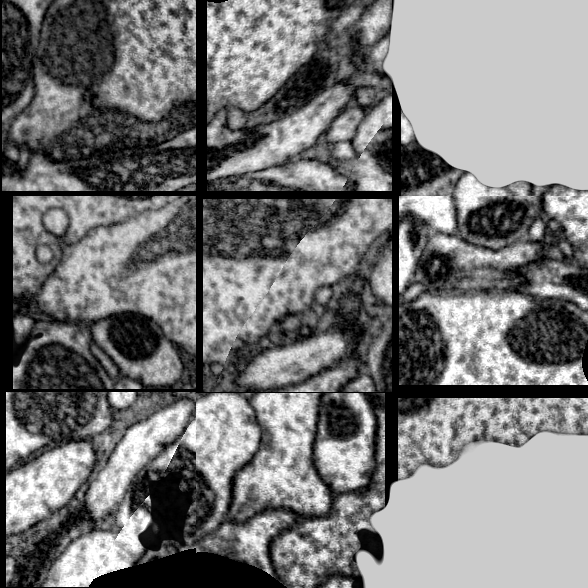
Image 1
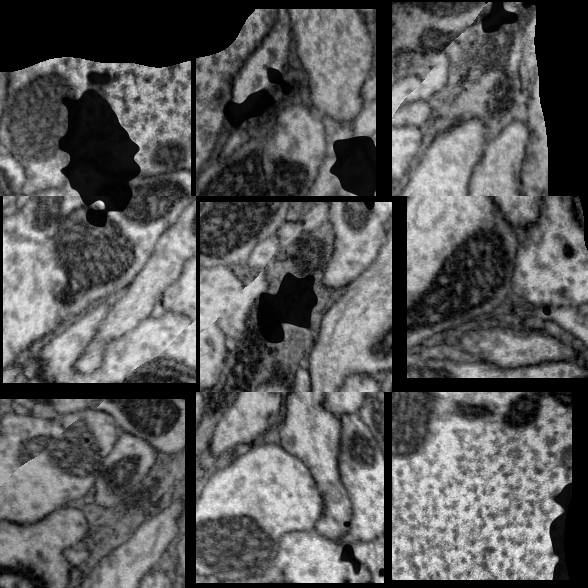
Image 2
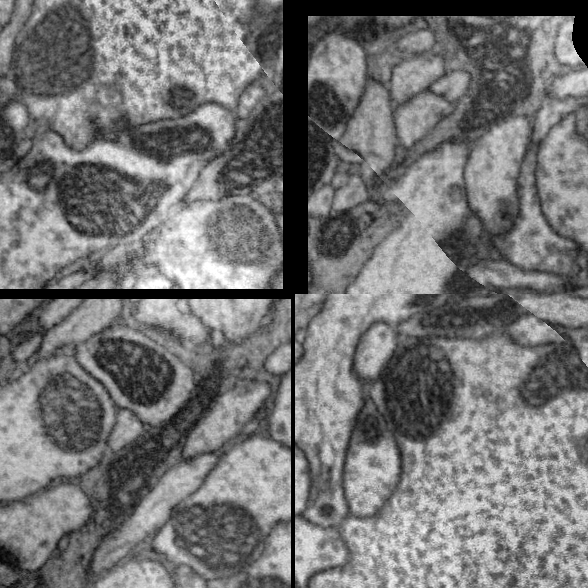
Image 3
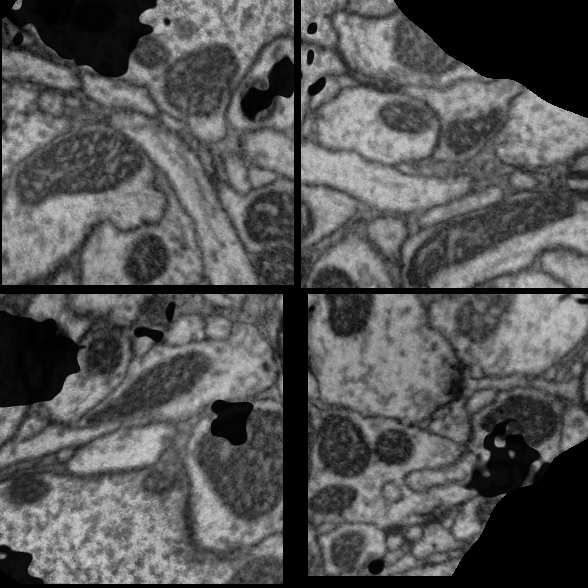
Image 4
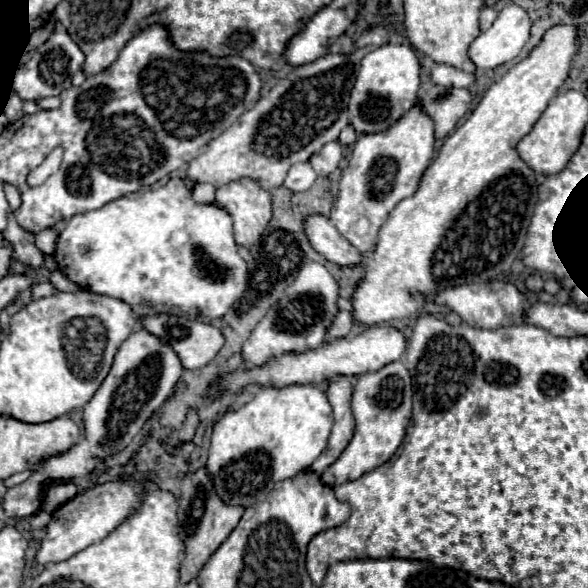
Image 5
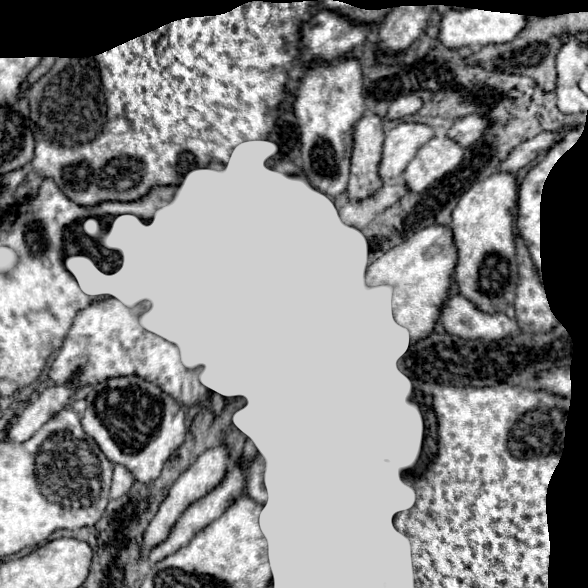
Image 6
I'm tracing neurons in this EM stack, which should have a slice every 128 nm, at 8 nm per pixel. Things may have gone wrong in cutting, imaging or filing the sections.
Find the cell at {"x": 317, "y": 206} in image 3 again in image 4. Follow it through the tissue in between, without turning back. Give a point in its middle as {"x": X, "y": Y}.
{"x": 219, "y": 327}

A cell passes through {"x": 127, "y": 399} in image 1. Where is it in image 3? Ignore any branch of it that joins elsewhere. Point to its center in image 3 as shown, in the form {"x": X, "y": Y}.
{"x": 129, "y": 429}

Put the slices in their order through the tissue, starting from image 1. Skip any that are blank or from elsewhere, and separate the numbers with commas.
1, 6, 3, 2, 5, 4

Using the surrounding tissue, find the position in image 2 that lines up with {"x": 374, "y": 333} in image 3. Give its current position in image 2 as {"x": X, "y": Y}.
{"x": 360, "y": 365}

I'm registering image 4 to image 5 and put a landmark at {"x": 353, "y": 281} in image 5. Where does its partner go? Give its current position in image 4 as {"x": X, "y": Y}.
{"x": 224, "y": 210}

